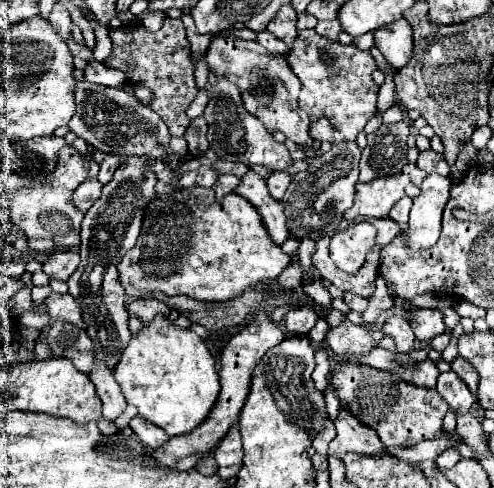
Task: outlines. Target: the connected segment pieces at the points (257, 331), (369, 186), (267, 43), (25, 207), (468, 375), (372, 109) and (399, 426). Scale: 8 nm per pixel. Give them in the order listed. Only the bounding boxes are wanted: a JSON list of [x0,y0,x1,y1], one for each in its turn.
[[148,312,284,470],[344,174,410,220],[256,30,290,56],[6,144,88,248],[452,354,478,394],[286,30,378,144],[330,360,448,446]]

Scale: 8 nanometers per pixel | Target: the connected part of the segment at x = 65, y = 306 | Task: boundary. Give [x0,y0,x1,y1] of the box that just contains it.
[46,292,86,328]

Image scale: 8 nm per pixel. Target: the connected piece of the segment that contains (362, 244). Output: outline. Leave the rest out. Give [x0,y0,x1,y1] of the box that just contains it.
[330,222,374,272]

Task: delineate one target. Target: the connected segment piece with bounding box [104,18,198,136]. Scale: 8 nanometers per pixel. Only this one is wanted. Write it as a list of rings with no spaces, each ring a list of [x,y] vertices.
[[[166,18],[158,32],[150,32],[140,24],[108,28],[112,38],[112,54],[104,60],[104,66],[116,68],[126,74],[126,82],[148,86],[152,92],[150,108],[166,122],[172,136],[184,136],[190,118],[186,116],[188,104],[194,100],[198,88],[194,80],[194,64],[190,42],[186,40],[182,20]]]

